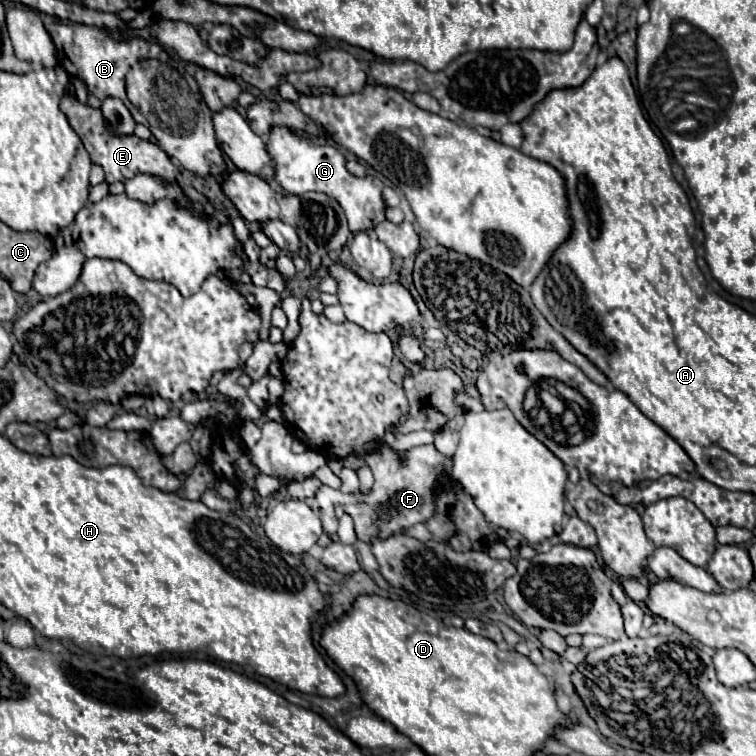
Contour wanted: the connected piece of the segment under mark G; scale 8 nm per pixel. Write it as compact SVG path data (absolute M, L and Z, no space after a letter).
M273 128L267 142L267 150L277 162L275 180L283 186L283 190L295 196L305 192L323 192L329 198L337 200L347 216L349 230L353 234L363 230L367 232L385 220L385 202L381 198L383 182L375 176L355 178L353 174L349 174L345 168L345 156L335 146L331 144L319 146L305 136L289 132L287 128Z

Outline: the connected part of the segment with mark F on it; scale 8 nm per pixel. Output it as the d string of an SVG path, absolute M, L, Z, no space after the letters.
M433 444L417 446L407 452L395 452L389 446L381 446L373 452L367 452L363 460L375 474L375 484L369 492L345 494L331 486L321 486L316 500L320 508L320 520L323 530L329 536L337 534L337 524L341 514L349 514L355 520L355 532L361 542L371 542L373 538L391 538L397 534L405 534L411 526L419 522L427 522L435 516L435 484L439 480L441 468L449 466L451 460L441 456Z

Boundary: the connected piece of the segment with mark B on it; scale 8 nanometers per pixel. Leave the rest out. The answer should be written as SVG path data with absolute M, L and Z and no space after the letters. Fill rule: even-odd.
M53 22L53 24L49 24L47 32L53 38L53 44L57 48L57 60L59 60L61 68L65 68L69 74L81 78L87 84L89 92L99 96L101 100L105 100L109 96L120 98L131 112L136 123L144 124L150 128L147 118L127 99L125 74L129 72L129 68L135 62L139 62L139 58L157 58L157 56L161 56L163 48L157 42L143 40L143 38L139 37L117 42L105 30L89 28L85 24ZM79 36L83 36L83 38L79 38Z

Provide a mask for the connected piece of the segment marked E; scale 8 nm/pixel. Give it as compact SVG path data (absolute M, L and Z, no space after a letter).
M65 94L61 100L61 112L67 116L71 128L79 134L79 138L83 140L85 150L91 156L93 164L99 164L105 170L105 182L125 182L129 178L133 178L135 174L147 172L147 174L159 174L159 178L171 178L171 182L175 182L177 178L177 168L171 164L169 156L163 154L163 150L159 150L157 144L149 142L149 140L141 140L133 134L129 136L117 136L111 134L105 126L105 118L101 114L99 108L91 108L87 104L81 104L75 96Z

